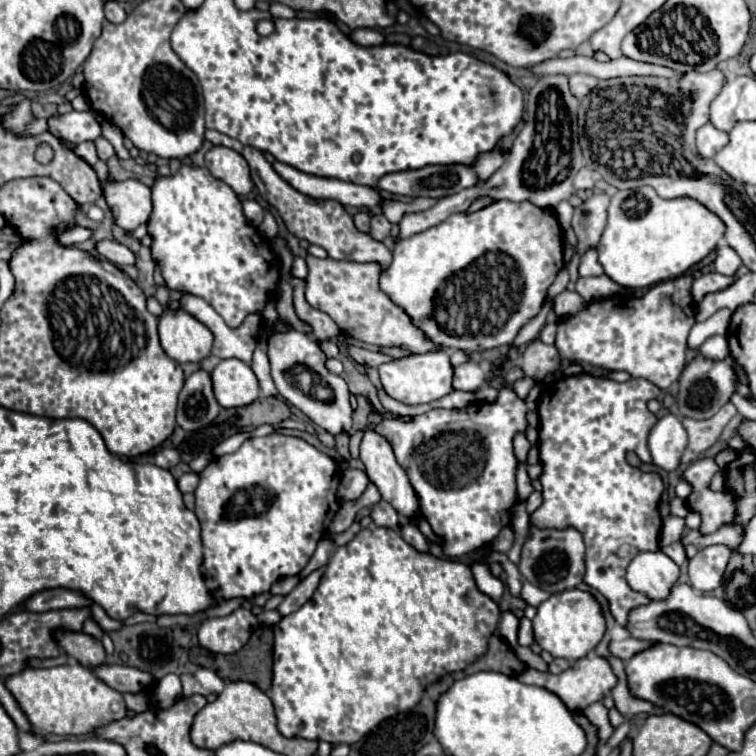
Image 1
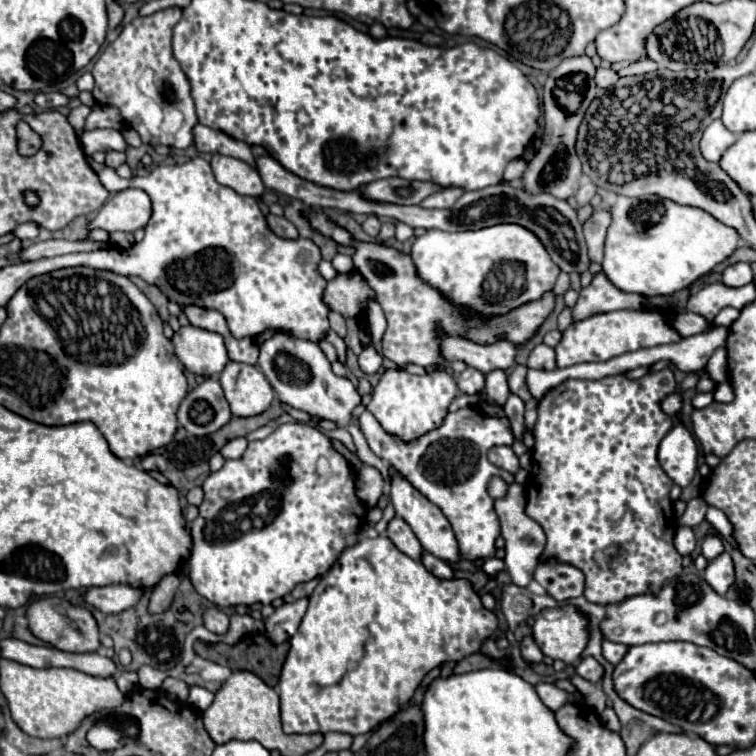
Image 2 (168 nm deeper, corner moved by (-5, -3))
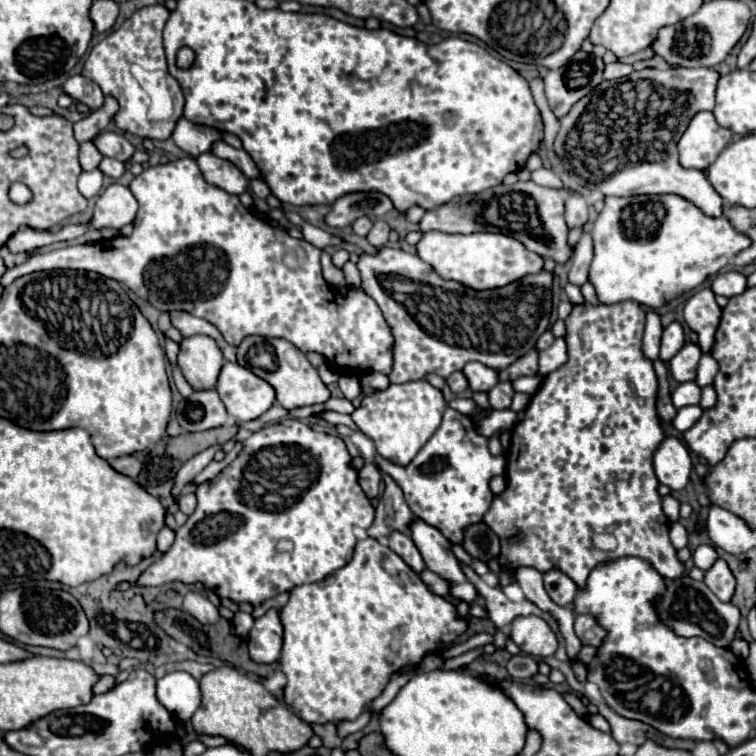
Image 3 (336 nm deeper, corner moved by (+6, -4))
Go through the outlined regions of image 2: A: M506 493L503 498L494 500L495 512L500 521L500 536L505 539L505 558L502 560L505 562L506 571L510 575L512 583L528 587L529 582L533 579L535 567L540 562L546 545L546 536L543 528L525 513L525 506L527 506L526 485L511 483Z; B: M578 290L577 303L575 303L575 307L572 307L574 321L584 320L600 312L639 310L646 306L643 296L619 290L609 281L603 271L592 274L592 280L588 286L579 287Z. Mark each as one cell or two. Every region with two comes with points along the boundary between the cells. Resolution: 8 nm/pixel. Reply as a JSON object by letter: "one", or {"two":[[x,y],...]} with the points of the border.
{"A":"one","B":"one"}

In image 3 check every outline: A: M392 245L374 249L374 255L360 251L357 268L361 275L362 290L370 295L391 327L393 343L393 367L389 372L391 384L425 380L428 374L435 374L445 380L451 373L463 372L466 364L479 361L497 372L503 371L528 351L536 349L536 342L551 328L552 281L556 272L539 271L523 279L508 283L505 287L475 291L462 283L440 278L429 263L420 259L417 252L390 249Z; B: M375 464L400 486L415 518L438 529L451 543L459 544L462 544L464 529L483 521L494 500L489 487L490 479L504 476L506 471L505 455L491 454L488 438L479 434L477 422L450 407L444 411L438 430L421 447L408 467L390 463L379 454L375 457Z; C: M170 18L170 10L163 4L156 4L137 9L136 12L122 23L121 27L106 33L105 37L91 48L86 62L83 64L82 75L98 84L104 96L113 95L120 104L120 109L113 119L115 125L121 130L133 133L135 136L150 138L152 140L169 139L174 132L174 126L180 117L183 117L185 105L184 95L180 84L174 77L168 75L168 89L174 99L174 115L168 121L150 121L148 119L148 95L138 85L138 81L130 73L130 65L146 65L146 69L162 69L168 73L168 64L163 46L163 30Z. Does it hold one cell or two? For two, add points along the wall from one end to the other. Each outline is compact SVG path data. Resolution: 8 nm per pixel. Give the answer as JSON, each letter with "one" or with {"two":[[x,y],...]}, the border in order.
{"A":"one","B":"one","C":"one"}

